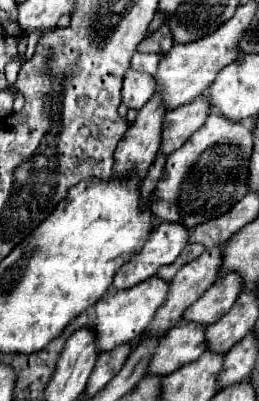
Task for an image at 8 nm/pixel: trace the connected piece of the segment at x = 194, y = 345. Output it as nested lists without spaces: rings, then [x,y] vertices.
[[[178,322],[174,328],[162,336],[156,352],[150,358],[148,376],[168,376],[174,370],[182,368],[198,360],[198,356],[206,350],[204,328],[198,324],[184,324]]]

